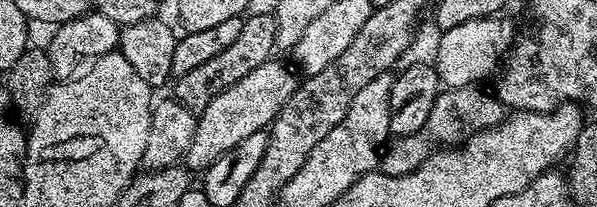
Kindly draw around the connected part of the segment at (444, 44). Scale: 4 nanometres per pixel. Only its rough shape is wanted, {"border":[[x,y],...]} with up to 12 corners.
{"border":[[500,16],[440,34],[446,90],[485,83],[515,40]]}

